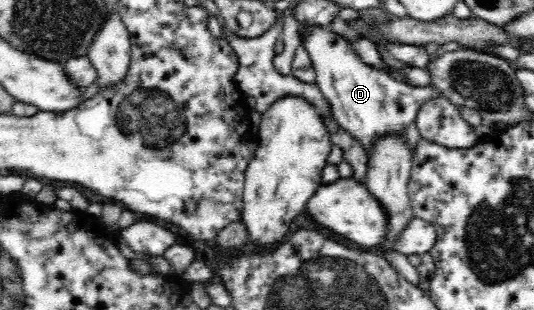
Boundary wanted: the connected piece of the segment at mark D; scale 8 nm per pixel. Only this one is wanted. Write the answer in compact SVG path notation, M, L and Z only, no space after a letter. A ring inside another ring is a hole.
M308 24L299 25L300 41L303 43L305 53L309 54L310 60L315 70L315 83L322 95L328 100L332 119L337 122L343 130L360 142L364 152L369 157L369 153L376 142L383 137L400 136L405 138L408 125L416 119L418 110L424 101L438 97L438 92L430 86L413 86L394 78L388 71L376 70L370 65L363 63L361 57L354 52L354 48L346 42L346 38L336 34L329 28Z

